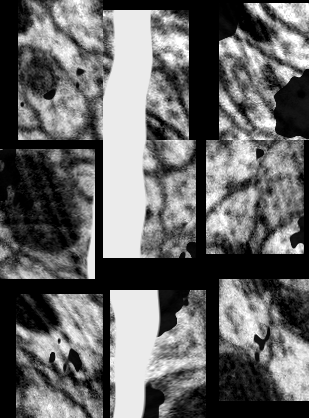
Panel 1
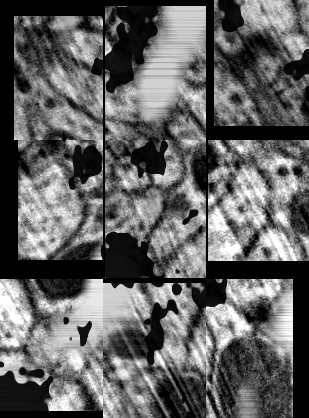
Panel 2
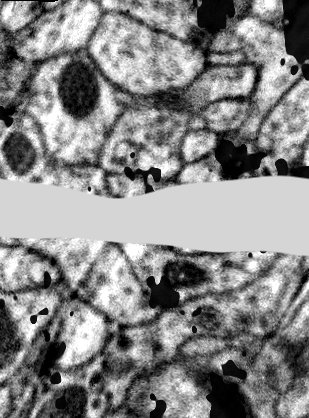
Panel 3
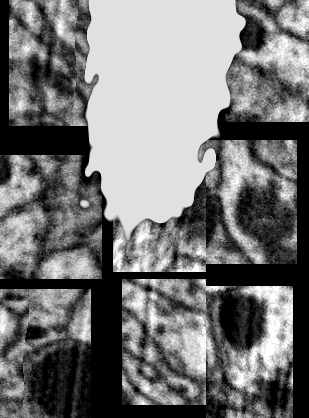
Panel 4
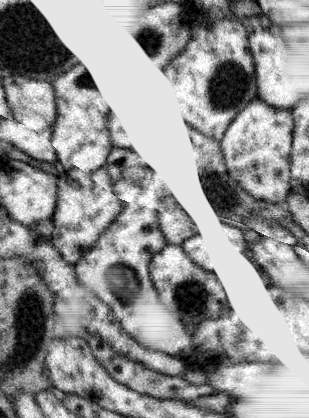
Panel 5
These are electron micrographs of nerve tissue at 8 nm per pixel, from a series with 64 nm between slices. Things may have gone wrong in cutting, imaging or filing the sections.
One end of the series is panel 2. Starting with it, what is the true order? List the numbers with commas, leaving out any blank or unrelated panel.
2, 3, 5, 4, 1

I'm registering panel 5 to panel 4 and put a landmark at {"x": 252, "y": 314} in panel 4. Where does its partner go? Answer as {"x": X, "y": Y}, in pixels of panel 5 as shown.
{"x": 224, "y": 91}

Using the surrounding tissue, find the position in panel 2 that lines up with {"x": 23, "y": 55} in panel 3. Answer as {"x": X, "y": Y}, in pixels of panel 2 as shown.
{"x": 25, "y": 339}

